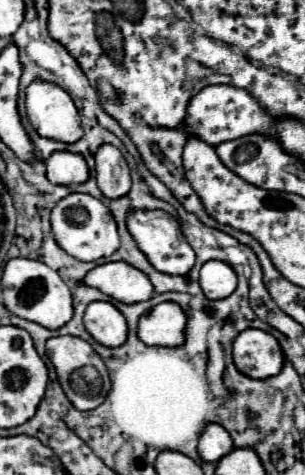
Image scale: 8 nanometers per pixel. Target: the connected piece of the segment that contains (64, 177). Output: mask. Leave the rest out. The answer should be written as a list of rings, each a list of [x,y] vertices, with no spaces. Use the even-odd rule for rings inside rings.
[[[58,151],[46,163],[46,175],[54,185],[74,185],[88,179],[88,165],[82,155]]]

